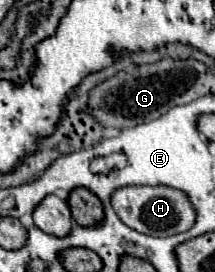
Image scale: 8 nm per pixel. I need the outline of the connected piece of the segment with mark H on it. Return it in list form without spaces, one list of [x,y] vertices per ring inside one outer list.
[[[123,186],[117,188],[111,196],[111,206],[117,212],[119,220],[129,228],[149,234],[149,236],[173,236],[185,232],[195,222],[195,210],[189,204],[187,196],[179,190],[165,186]]]

